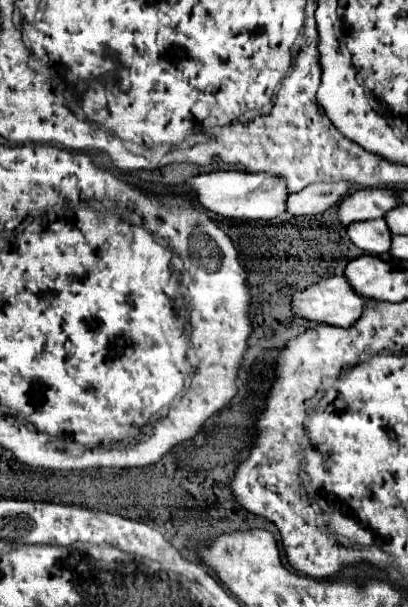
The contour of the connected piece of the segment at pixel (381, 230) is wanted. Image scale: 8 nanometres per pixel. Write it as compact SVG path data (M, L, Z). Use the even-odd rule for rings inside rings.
M384 218L352 222L348 226L348 236L358 248L370 254L384 254L392 246L392 232L388 232Z

